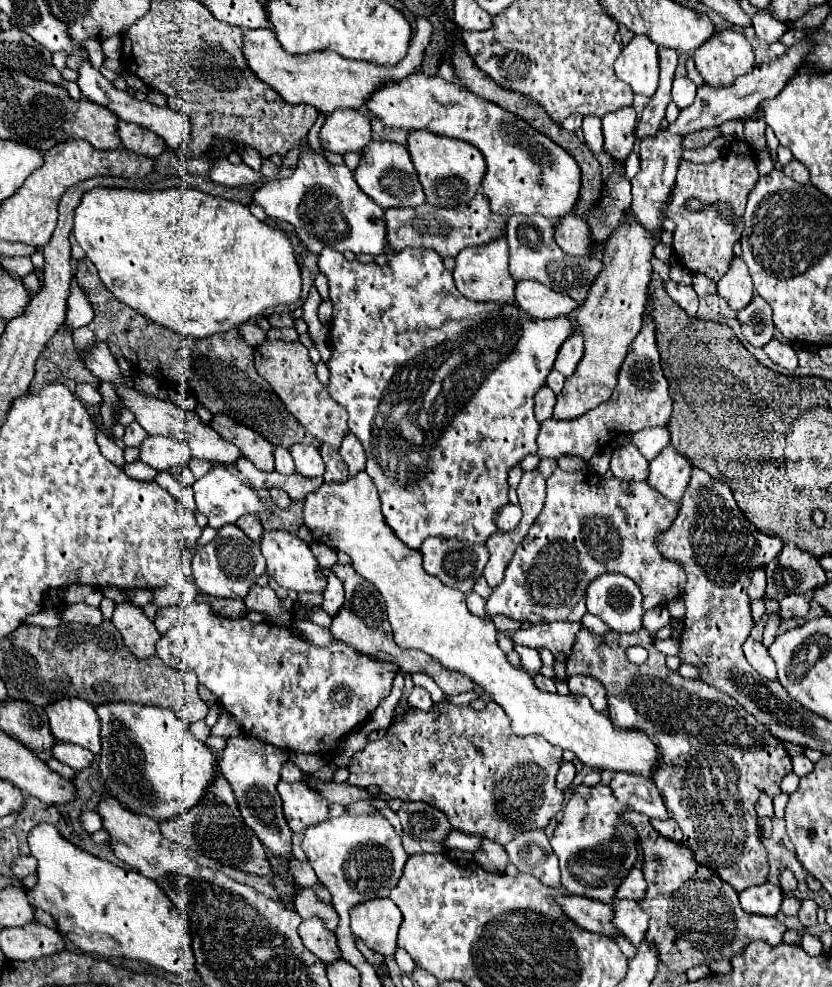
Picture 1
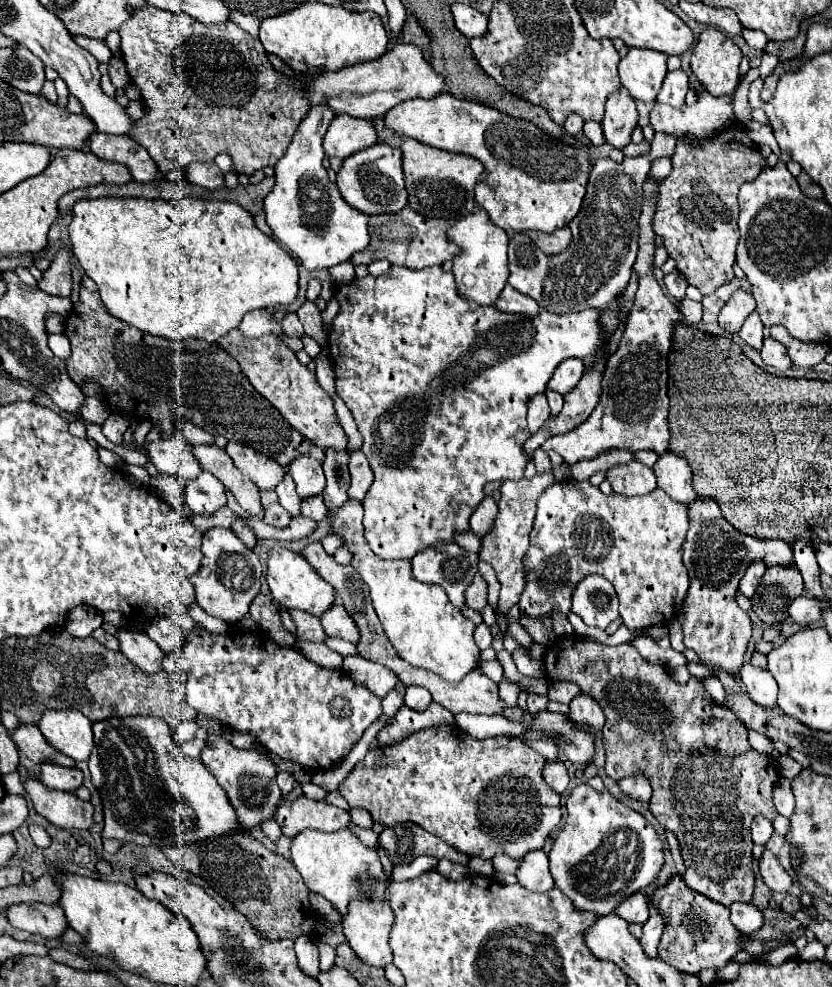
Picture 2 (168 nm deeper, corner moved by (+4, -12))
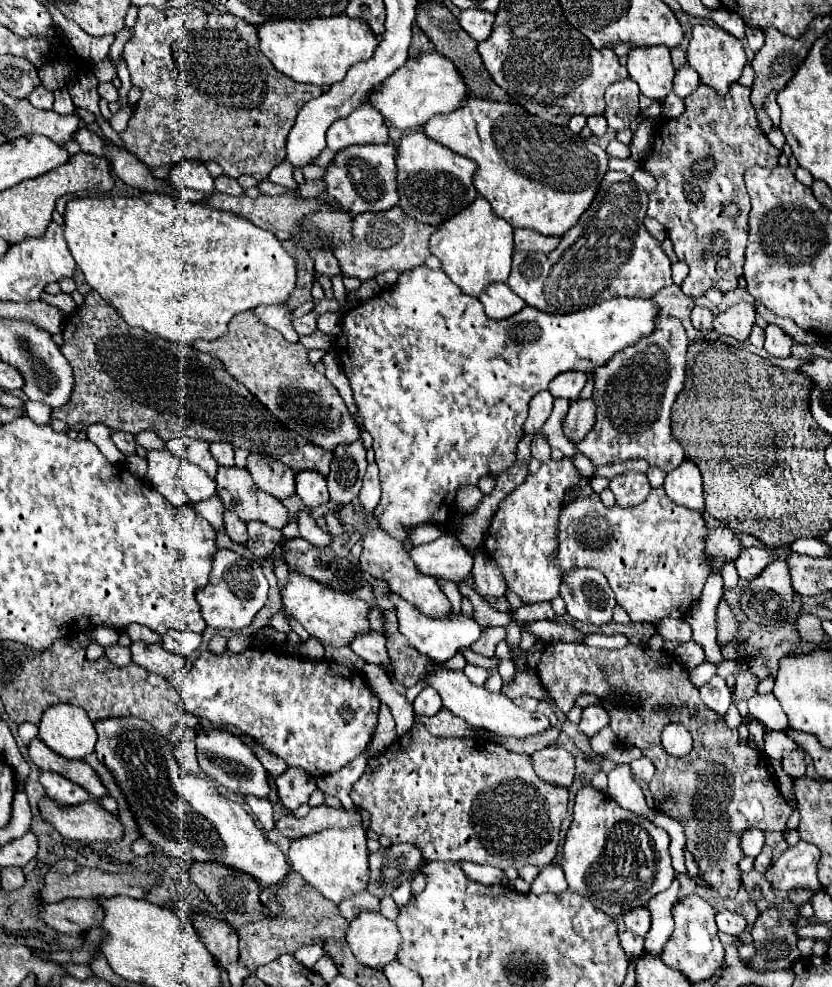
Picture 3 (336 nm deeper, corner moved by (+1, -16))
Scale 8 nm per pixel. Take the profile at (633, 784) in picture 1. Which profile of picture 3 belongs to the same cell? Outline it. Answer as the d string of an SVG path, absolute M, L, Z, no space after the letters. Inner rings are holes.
M648 758L632 760L632 762L630 762L630 768L632 768L632 774L636 776L636 780L650 782L652 776L654 776L654 764L652 764L652 760L648 760Z

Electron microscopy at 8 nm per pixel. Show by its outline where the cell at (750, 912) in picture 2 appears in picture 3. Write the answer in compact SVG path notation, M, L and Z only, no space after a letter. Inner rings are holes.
M722 910L716 914L716 924L718 924L718 930L730 934L730 936L740 936L746 928L746 920L736 914L736 912L730 912L730 910Z

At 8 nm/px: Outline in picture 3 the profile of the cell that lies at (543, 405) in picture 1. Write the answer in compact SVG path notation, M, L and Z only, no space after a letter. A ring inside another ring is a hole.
M542 390L540 394L536 394L530 400L530 410L528 410L528 418L524 422L524 432L526 434L536 434L542 430L544 422L548 420L550 412L552 412L552 394L548 390Z

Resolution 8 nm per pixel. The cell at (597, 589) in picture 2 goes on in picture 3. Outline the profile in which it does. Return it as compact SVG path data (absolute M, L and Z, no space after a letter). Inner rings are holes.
M568 570L560 584L560 596L566 602L566 612L574 620L598 626L612 620L612 610L616 606L614 592L598 570Z

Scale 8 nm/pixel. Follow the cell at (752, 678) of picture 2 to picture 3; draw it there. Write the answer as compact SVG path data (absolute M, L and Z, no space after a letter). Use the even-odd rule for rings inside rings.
M756 694L752 698L752 704L748 704L750 716L764 722L766 728L786 732L788 730L788 716L780 708L780 702L772 694Z

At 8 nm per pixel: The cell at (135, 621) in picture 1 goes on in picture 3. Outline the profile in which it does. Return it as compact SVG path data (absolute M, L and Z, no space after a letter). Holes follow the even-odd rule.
M134 642L130 646L132 650L132 662L140 664L148 672L160 674L168 678L172 672L180 670L184 666L184 660L168 650L164 650L160 644L146 644L146 642Z

